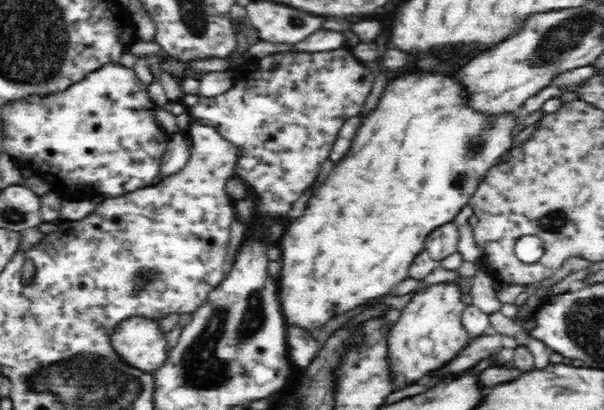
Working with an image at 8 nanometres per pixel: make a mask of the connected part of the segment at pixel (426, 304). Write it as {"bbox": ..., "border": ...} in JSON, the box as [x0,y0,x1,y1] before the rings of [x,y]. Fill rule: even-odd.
{"bbox":[386,283,468,387],"border":[[[456,283],[426,286],[413,295],[400,314],[395,317],[395,321],[392,322],[394,327],[388,329],[386,335],[386,359],[392,385],[398,387],[416,385],[422,379],[432,377],[438,369],[446,367],[452,359],[456,359],[464,351],[468,334],[461,324],[461,313],[465,307],[466,304],[460,298],[460,289]]]}

